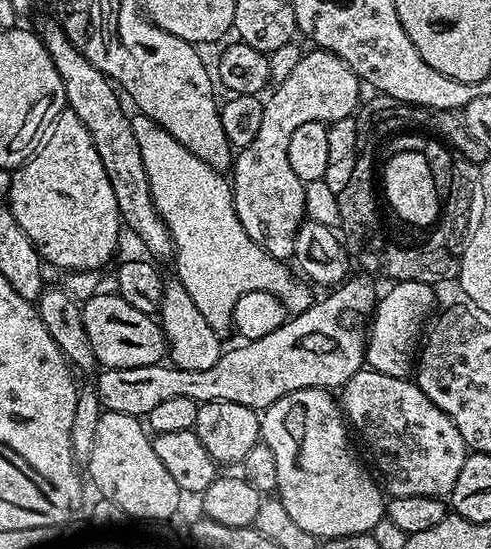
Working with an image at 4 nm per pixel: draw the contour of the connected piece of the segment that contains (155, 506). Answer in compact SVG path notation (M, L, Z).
M107 411L101 414L96 426L96 437L93 440L88 467L90 467L90 477L94 480L95 487L102 492L99 494L103 498L112 499L122 508L123 514L127 518L135 517L138 523L169 522L170 516L177 511L178 504L184 500L182 488L168 473L168 467L164 467L164 463L160 463L160 455L156 455L156 447L147 426L132 414Z

